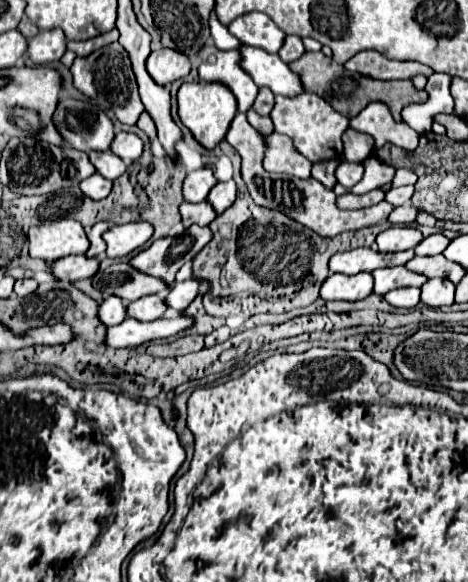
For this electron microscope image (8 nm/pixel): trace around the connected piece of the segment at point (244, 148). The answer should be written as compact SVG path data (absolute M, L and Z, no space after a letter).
M241 112L231 122L231 128L229 128L225 140L241 154L241 174L243 174L243 180L245 180L245 184L249 188L249 194L255 200L255 204L271 208L271 210L279 210L285 216L297 220L299 224L311 228L313 232L317 232L323 238L331 238L331 236L337 236L337 234L343 234L343 232L351 232L351 230L361 230L361 228L367 228L367 226L375 226L375 224L379 224L381 220L387 220L387 218L393 224L411 224L411 222L417 220L417 208L415 206L413 208L411 206L399 206L399 208L393 210L393 206L383 200L385 192L391 188L391 183L381 187L382 190L371 190L371 192L367 192L363 196L355 196L355 194L347 192L345 196L339 196L339 200L337 200L335 192L327 190L315 178L309 178L309 180L299 180L297 178L295 180L293 176L287 176L287 174L269 174L269 172L265 172L263 170L265 144L261 140L259 132L247 122L247 116L241 114Z

